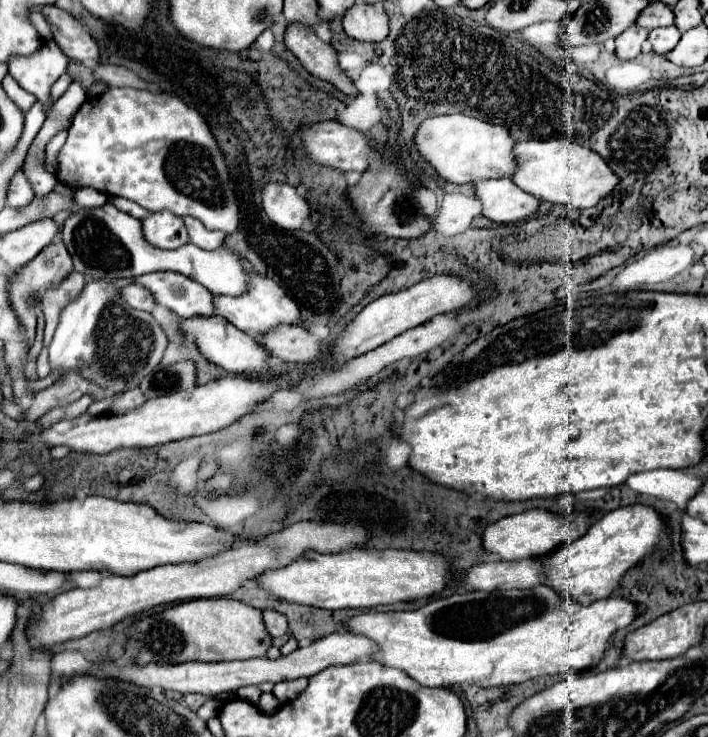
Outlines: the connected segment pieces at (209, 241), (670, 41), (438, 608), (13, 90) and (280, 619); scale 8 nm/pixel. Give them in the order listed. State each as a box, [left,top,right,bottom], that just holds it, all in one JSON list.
[[184,217,226,251],[648,25,680,53],[348,585,644,687],[4,75,36,113],[264,611,288,639]]

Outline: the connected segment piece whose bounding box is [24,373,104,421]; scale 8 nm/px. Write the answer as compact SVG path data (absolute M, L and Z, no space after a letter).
M80 373L66 375L66 377L60 379L58 383L50 385L48 389L44 389L44 391L40 391L40 393L34 395L32 407L26 411L26 417L24 417L24 419L36 421L36 419L40 419L44 413L48 413L50 409L60 407L60 405L68 405L68 403L80 399L82 393L90 393L90 395L94 395L96 399L102 399L102 397L104 397L104 391L102 391L96 383L86 381Z

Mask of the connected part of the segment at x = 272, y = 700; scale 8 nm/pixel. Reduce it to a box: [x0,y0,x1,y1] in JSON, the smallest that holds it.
[258,693,280,714]

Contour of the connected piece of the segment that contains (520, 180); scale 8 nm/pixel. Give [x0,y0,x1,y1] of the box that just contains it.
[512,141,620,209]

